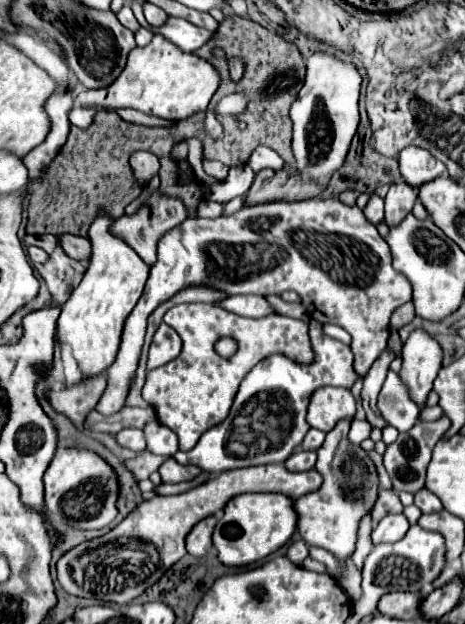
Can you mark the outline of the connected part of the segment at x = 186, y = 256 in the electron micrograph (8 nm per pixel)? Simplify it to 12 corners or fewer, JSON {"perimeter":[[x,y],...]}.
{"perimeter":[[338,197],[192,217],[158,243],[96,411],[124,407],[148,315],[186,287],[296,291],[364,377],[412,301]]}

